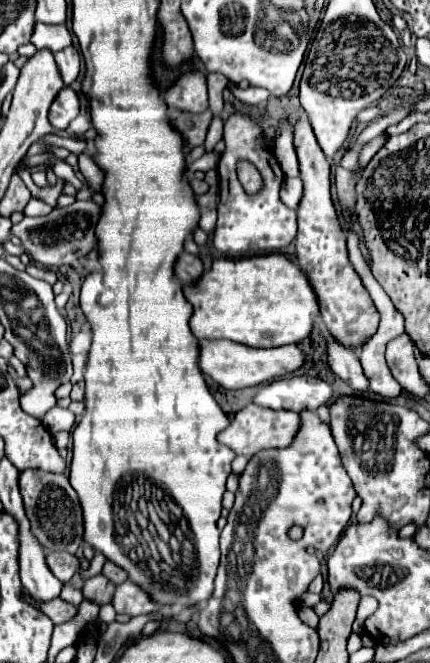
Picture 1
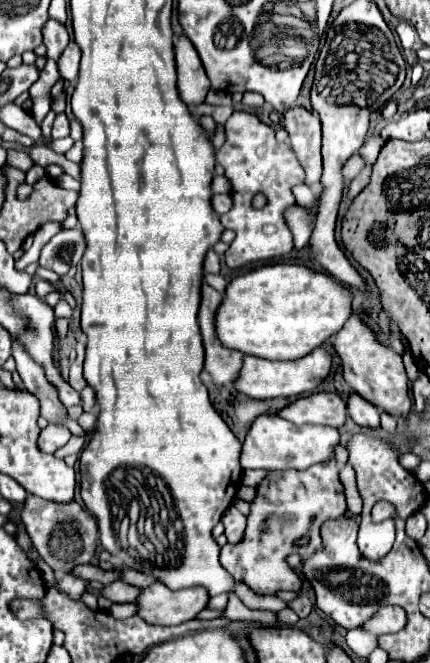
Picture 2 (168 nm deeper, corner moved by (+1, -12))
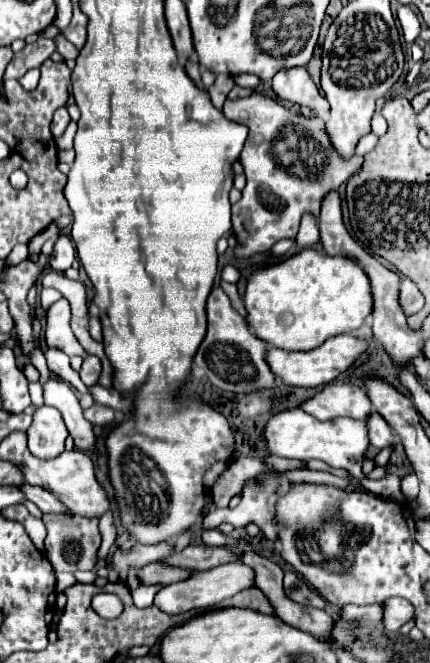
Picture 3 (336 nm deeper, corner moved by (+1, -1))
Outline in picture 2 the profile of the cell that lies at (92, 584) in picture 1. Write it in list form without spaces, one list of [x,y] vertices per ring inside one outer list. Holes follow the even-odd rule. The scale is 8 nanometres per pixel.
[[[115,580],[107,586],[103,586],[101,596],[115,602],[115,604],[125,604],[125,602],[135,602],[135,598],[139,596],[139,588],[133,588],[129,584],[123,584],[121,580]]]

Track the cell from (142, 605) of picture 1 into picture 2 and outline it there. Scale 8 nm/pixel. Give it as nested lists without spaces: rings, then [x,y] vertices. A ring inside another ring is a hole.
[[[151,584],[141,590],[137,596],[137,616],[141,616],[149,624],[157,626],[175,626],[187,620],[193,620],[197,612],[201,612],[207,604],[209,596],[205,588],[185,588],[185,590],[169,590],[163,584]]]

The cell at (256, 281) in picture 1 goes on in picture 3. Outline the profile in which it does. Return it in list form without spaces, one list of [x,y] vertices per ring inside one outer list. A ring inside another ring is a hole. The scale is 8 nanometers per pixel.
[[[301,249],[287,261],[257,269],[245,289],[247,325],[273,347],[309,351],[329,337],[359,329],[373,313],[373,295],[367,273],[349,257],[327,255],[319,249]]]

